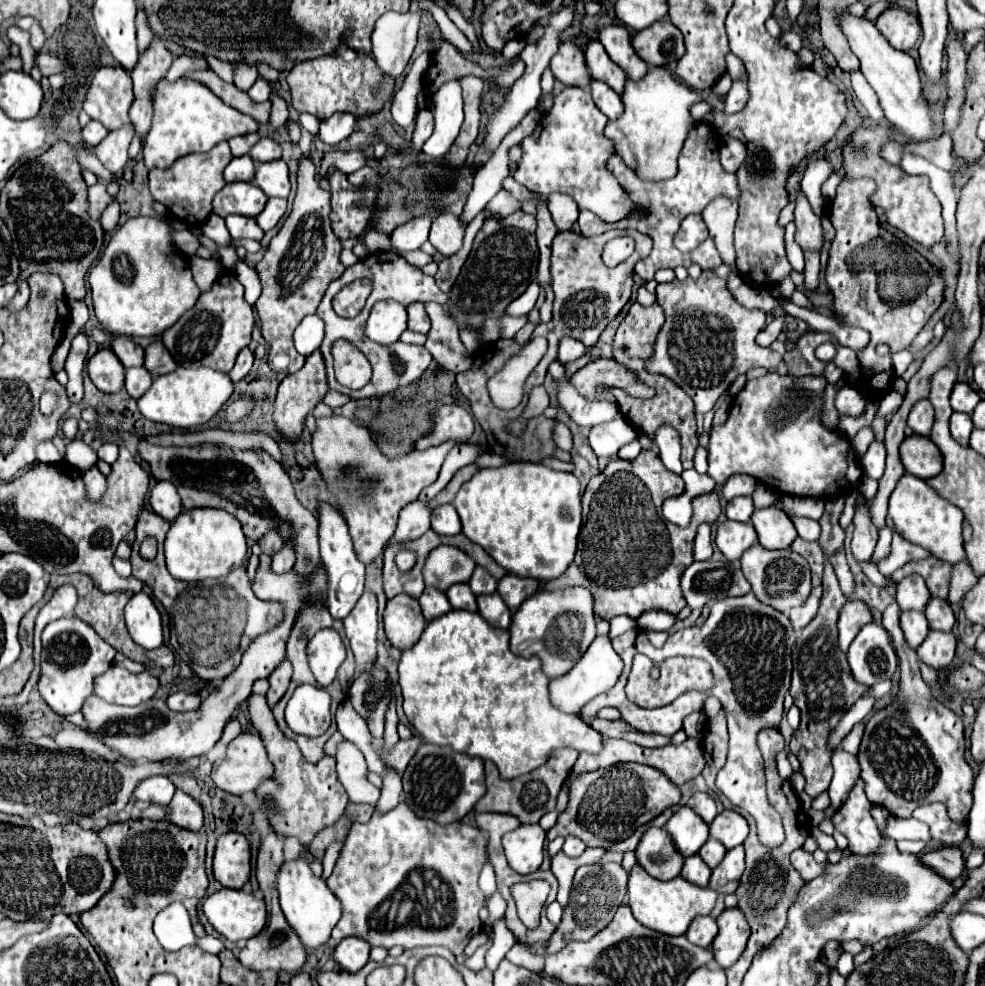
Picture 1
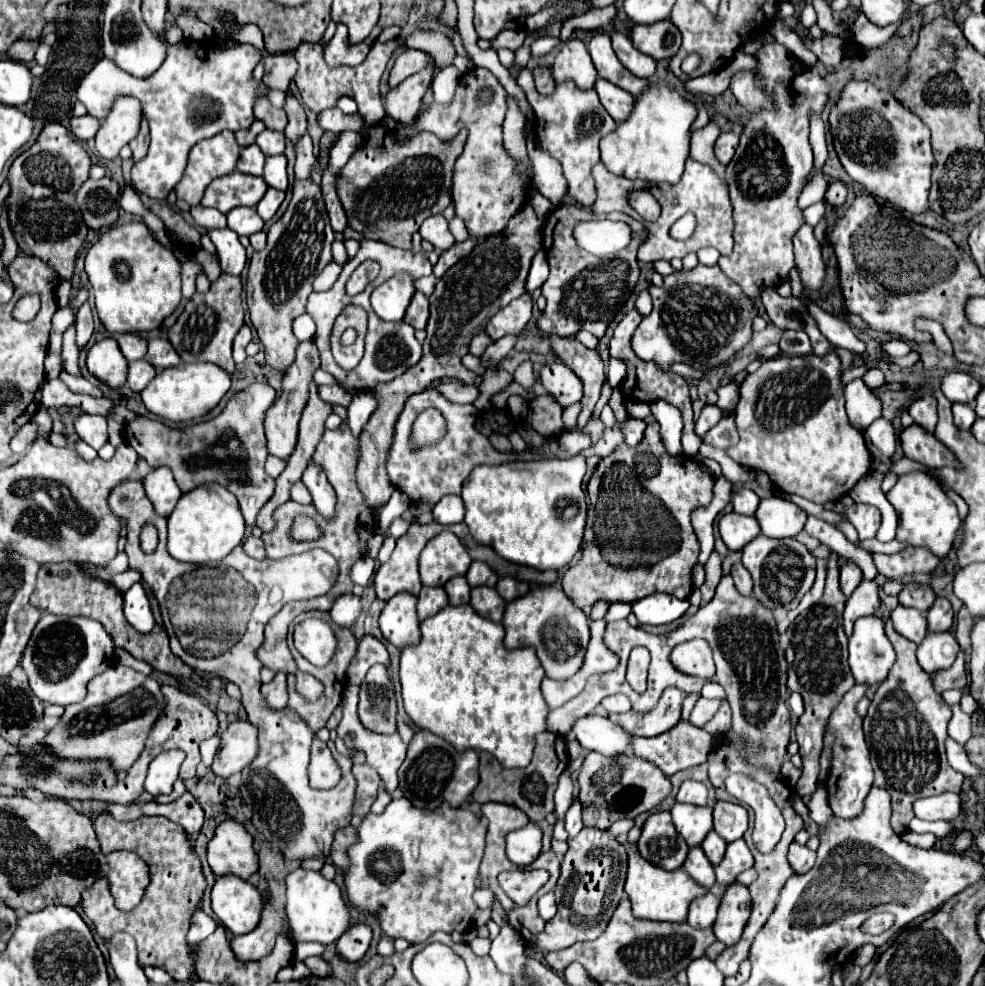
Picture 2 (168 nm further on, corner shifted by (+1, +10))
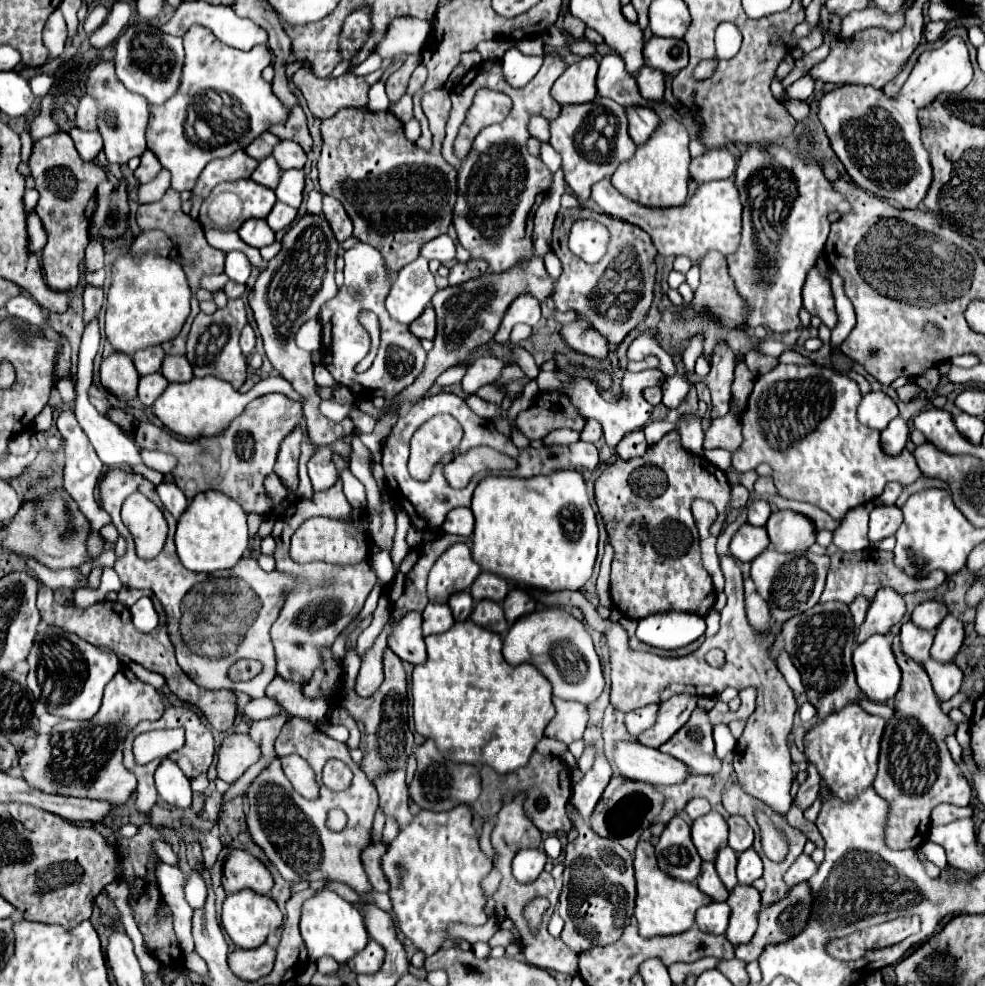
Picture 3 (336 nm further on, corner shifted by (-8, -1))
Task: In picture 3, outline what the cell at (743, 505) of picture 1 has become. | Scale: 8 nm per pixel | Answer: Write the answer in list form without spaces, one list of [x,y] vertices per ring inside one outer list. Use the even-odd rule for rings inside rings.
[[[757,500],[749,506],[749,514],[747,514],[747,520],[749,524],[753,526],[765,526],[767,520],[769,520],[769,514],[771,514],[771,508],[765,500]]]

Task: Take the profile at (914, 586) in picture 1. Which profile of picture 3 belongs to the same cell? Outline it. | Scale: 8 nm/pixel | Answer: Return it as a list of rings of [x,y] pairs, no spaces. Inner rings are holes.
[[[927,600],[923,604],[919,604],[915,610],[913,610],[913,624],[917,624],[919,628],[925,628],[925,630],[935,630],[943,618],[947,616],[947,606],[941,602],[941,600]]]

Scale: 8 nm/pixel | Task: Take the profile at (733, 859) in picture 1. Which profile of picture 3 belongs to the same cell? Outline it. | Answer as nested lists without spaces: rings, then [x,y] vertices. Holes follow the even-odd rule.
[[[753,848],[741,852],[739,864],[737,864],[739,884],[753,884],[757,878],[761,878],[761,874],[763,874],[763,862],[759,854]]]

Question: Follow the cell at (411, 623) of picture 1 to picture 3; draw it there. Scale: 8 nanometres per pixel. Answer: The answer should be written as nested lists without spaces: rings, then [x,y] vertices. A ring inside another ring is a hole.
[[[407,612],[393,628],[389,636],[389,648],[409,664],[423,664],[427,660],[423,632],[421,632],[421,614]]]

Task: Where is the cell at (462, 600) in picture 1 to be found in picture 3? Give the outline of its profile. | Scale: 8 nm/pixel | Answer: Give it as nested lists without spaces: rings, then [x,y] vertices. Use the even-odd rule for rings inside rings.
[[[467,590],[465,592],[455,592],[449,598],[447,604],[449,604],[449,608],[451,608],[451,612],[453,612],[453,616],[455,616],[457,622],[467,620],[469,614],[471,614],[471,610],[473,610],[473,598],[471,598],[471,594]]]

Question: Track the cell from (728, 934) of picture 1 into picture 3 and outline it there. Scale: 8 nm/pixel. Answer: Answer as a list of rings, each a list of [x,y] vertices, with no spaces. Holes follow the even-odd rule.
[[[735,886],[727,898],[731,906],[731,920],[727,926],[727,938],[737,946],[749,942],[757,930],[761,912],[761,894],[753,886]]]

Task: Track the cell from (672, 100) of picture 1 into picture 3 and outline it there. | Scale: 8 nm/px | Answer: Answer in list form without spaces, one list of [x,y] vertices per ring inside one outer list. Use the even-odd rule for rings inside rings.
[[[677,120],[661,122],[661,126],[653,132],[653,136],[637,148],[635,156],[629,162],[619,164],[611,182],[613,186],[631,202],[637,202],[647,208],[675,208],[685,204],[687,200],[687,184],[689,184],[689,134],[685,126]]]

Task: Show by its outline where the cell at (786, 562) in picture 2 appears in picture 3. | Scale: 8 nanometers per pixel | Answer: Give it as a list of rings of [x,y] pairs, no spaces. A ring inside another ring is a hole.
[[[767,548],[761,556],[751,562],[751,578],[757,586],[757,592],[765,598],[771,608],[775,622],[783,624],[785,620],[813,608],[819,602],[819,596],[825,588],[825,576],[829,570],[829,556],[817,556],[811,552],[781,554],[773,548]]]

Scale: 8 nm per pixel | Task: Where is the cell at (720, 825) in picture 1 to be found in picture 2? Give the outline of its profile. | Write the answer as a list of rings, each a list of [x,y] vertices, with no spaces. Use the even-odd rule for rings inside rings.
[[[718,801],[714,805],[714,831],[728,843],[740,839],[748,829],[748,811],[738,803]]]

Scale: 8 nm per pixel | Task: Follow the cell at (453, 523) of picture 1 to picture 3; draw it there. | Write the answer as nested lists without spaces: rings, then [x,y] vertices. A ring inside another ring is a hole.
[[[453,508],[447,514],[447,518],[445,518],[441,528],[447,534],[471,536],[473,534],[473,512],[471,512],[471,508]]]

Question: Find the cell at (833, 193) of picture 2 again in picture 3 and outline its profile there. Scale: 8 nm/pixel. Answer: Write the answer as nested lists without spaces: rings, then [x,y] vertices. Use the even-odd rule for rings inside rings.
[[[773,146],[773,150],[747,150],[735,170],[735,184],[739,188],[743,204],[743,234],[737,252],[727,256],[727,268],[729,276],[735,282],[737,294],[745,300],[745,306],[749,308],[749,328],[769,326],[773,332],[791,332],[799,328],[799,310],[803,308],[801,290],[809,270],[815,266],[815,260],[825,246],[831,224],[827,220],[827,214],[831,210],[849,212],[849,202],[831,188],[821,168],[813,164],[815,162],[809,156],[801,156],[781,146]]]

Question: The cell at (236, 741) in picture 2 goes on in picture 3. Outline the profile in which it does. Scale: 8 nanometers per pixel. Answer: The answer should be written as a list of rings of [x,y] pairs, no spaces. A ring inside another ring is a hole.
[[[231,734],[223,740],[219,748],[217,776],[233,784],[259,758],[261,758],[261,750],[247,734]]]

